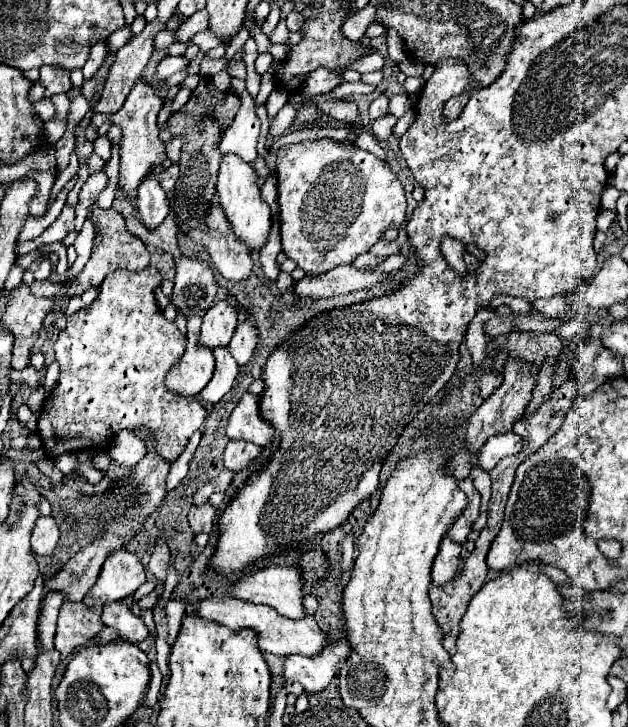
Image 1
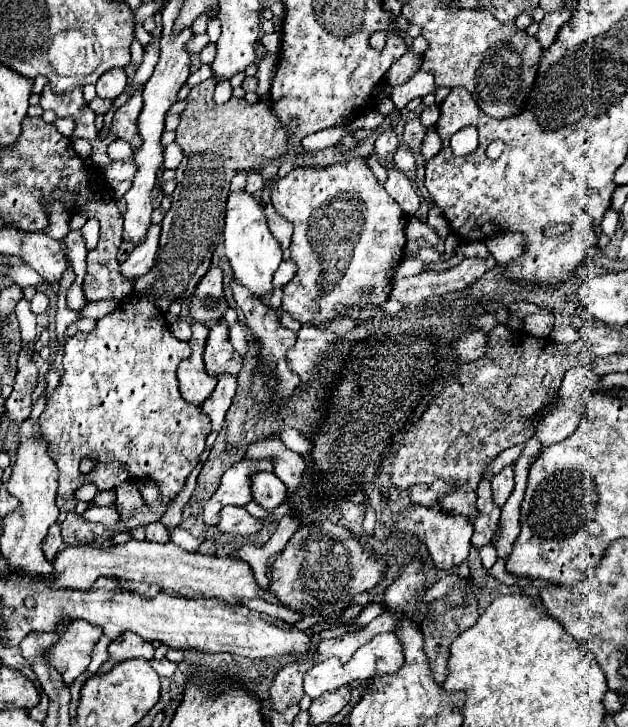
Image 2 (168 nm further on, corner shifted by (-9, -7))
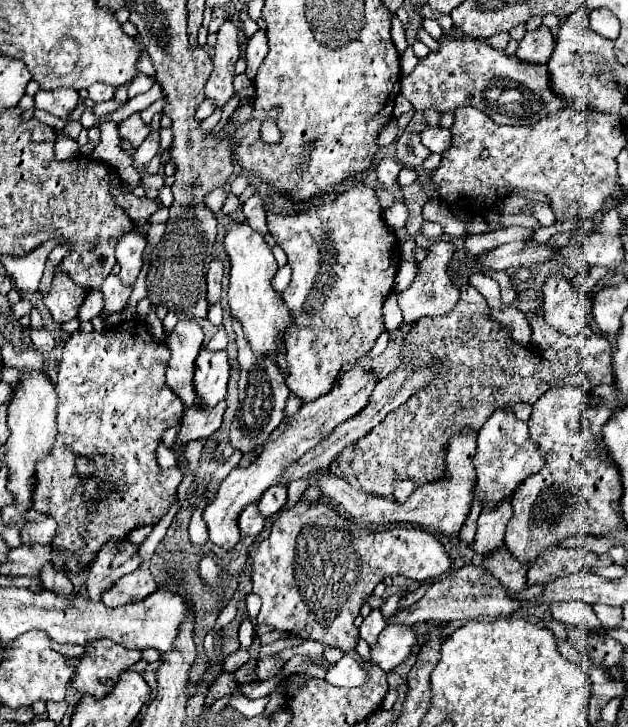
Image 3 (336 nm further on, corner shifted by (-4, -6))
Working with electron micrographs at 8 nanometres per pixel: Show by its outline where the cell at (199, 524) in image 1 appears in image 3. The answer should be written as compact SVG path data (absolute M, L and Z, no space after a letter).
M251 504L239 514L237 524L239 524L241 536L257 536L265 526L265 516L257 514L257 504Z

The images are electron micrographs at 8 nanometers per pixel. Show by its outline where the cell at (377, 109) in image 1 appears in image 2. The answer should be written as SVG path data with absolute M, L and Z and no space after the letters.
M388 127L388 129L376 139L376 157L378 157L378 161L380 161L382 167L390 169L390 167L394 165L392 157L394 157L394 153L396 153L398 145L400 145L398 133L396 133L396 129L392 129L392 127Z

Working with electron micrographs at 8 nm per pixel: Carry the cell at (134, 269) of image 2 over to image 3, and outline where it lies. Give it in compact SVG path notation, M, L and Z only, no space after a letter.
M109 274L101 286L101 292L105 294L105 310L107 312L121 312L125 302L131 296L131 290L133 290L133 284L123 286L121 278L117 274Z

